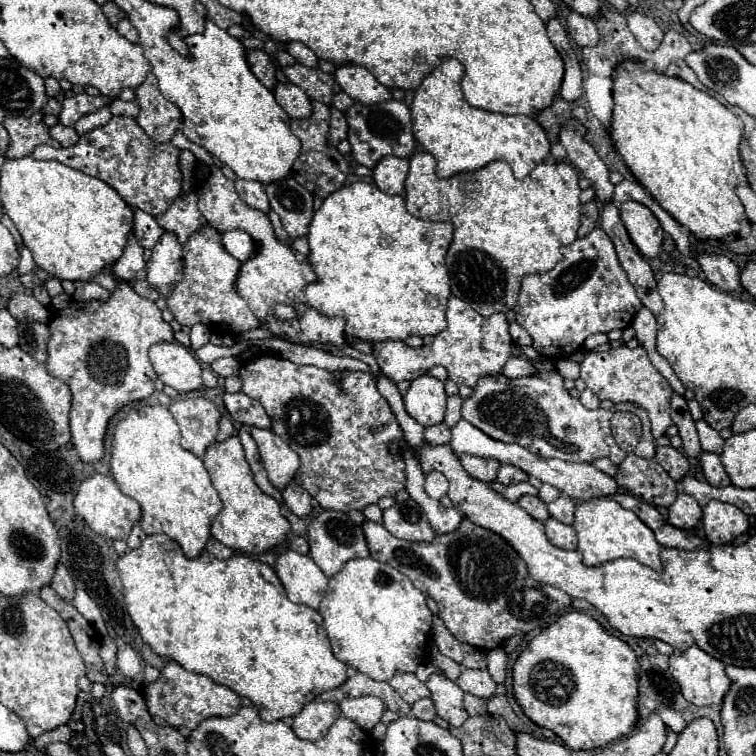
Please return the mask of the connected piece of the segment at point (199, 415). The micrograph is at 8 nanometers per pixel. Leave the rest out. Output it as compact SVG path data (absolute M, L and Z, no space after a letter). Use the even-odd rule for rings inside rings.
M162 392L152 394L148 399L136 401L139 402L137 407L141 405L167 407L181 427L181 445L203 461L207 447L215 443L219 421L223 417L221 411L203 396L191 397L189 393L180 395ZM182 397L184 399L181 399Z

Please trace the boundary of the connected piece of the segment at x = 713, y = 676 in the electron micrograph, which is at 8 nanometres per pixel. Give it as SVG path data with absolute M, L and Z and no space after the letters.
M689 647L669 657L669 671L681 687L683 697L693 705L721 705L731 687L725 665L699 647Z

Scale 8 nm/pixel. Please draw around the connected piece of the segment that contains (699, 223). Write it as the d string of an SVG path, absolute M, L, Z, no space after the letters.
M637 61L619 63L613 83L615 107L611 137L617 153L623 157L637 181L698 240L722 241L729 235L738 235L739 223L748 222L745 209L735 195L737 185L748 183L739 155L743 121L729 107L721 105L715 97L695 89L687 81L679 77L667 77L657 71L645 71Z

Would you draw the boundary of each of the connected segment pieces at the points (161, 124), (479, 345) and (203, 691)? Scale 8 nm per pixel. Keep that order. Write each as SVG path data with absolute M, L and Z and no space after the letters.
M149 73L145 81L135 89L135 95L141 107L141 113L137 117L139 127L143 127L143 131L157 143L169 143L181 127L183 115L179 107L175 107L159 93L153 73Z
M449 297L447 305L447 321L449 327L435 335L431 345L423 347L407 347L403 341L377 341L373 343L373 357L377 359L381 373L391 381L411 381L419 375L425 375L431 367L443 365L449 371L449 379L457 385L475 387L479 377L499 375L503 365L513 357L513 339L509 335L509 323L503 313L495 313L491 317L481 317L469 303L459 297Z
M169 661L161 669L161 677L155 683L149 683L145 687L144 695L147 699L147 709L151 715L165 719L173 727L185 727L185 729L195 729L207 717L235 715L241 707L241 697L235 691L215 683L213 679L209 679L205 675L185 671L175 661Z

